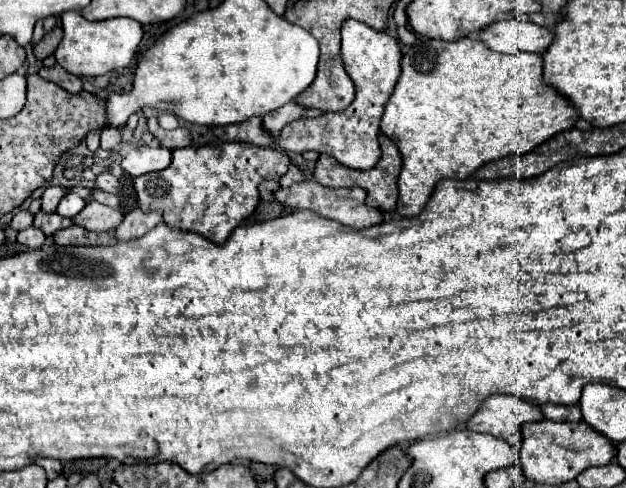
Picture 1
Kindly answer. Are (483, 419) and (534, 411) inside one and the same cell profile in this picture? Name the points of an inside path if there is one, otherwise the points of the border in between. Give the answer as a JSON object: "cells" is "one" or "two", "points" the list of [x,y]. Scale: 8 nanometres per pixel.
{"cells":"one","points":[[508,405]]}

